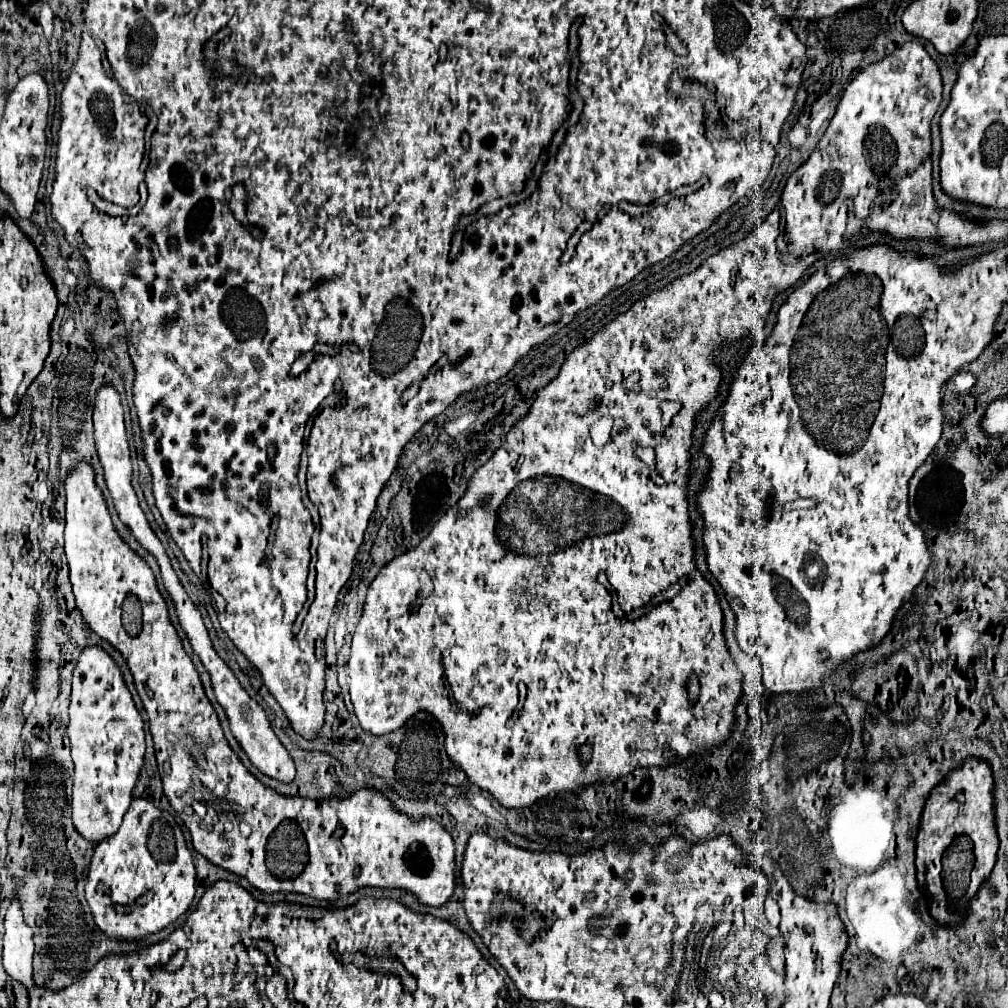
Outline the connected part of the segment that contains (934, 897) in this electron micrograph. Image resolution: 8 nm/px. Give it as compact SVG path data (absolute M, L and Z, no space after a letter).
M965 757L957 769L953 769L941 785L935 785L925 801L919 831L917 831L917 879L923 891L931 897L931 915L939 921L947 921L951 913L947 913L949 897L945 889L939 889L939 875L941 875L941 857L945 849L951 845L955 835L967 833L973 839L975 851L975 867L971 871L971 883L967 895L973 897L979 885L989 877L999 849L997 839L997 825L995 825L995 781L987 761Z

